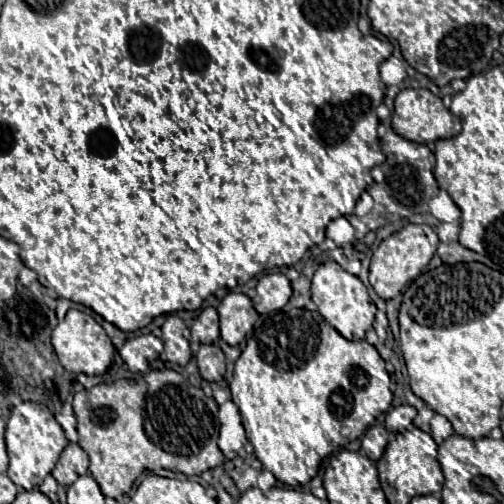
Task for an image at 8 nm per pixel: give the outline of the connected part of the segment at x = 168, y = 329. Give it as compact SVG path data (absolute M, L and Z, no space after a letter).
M169 314L165 318L163 326L164 352L167 360L173 364L185 366L191 358L191 350L189 350L190 329L177 315Z

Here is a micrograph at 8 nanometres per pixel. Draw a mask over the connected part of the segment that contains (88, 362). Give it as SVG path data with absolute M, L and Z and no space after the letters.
M69 310L65 320L59 322L59 326L53 330L51 334L51 344L57 352L57 358L61 362L61 366L69 372L83 372L87 376L97 376L97 374L105 374L107 368L113 362L113 354L115 354L115 346L111 344L109 336L105 334L105 330L85 312L79 310Z

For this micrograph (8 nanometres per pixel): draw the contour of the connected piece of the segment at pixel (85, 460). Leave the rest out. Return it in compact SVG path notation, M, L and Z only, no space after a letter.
M69 444L61 452L61 458L59 458L59 462L51 474L61 486L69 486L79 476L87 474L87 470L89 470L89 456L81 450L79 444Z

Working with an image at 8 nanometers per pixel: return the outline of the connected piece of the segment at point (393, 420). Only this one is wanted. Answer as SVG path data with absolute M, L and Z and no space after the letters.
M400 405L391 408L385 418L385 427L391 432L409 430L413 427L413 420L417 410L410 405Z

